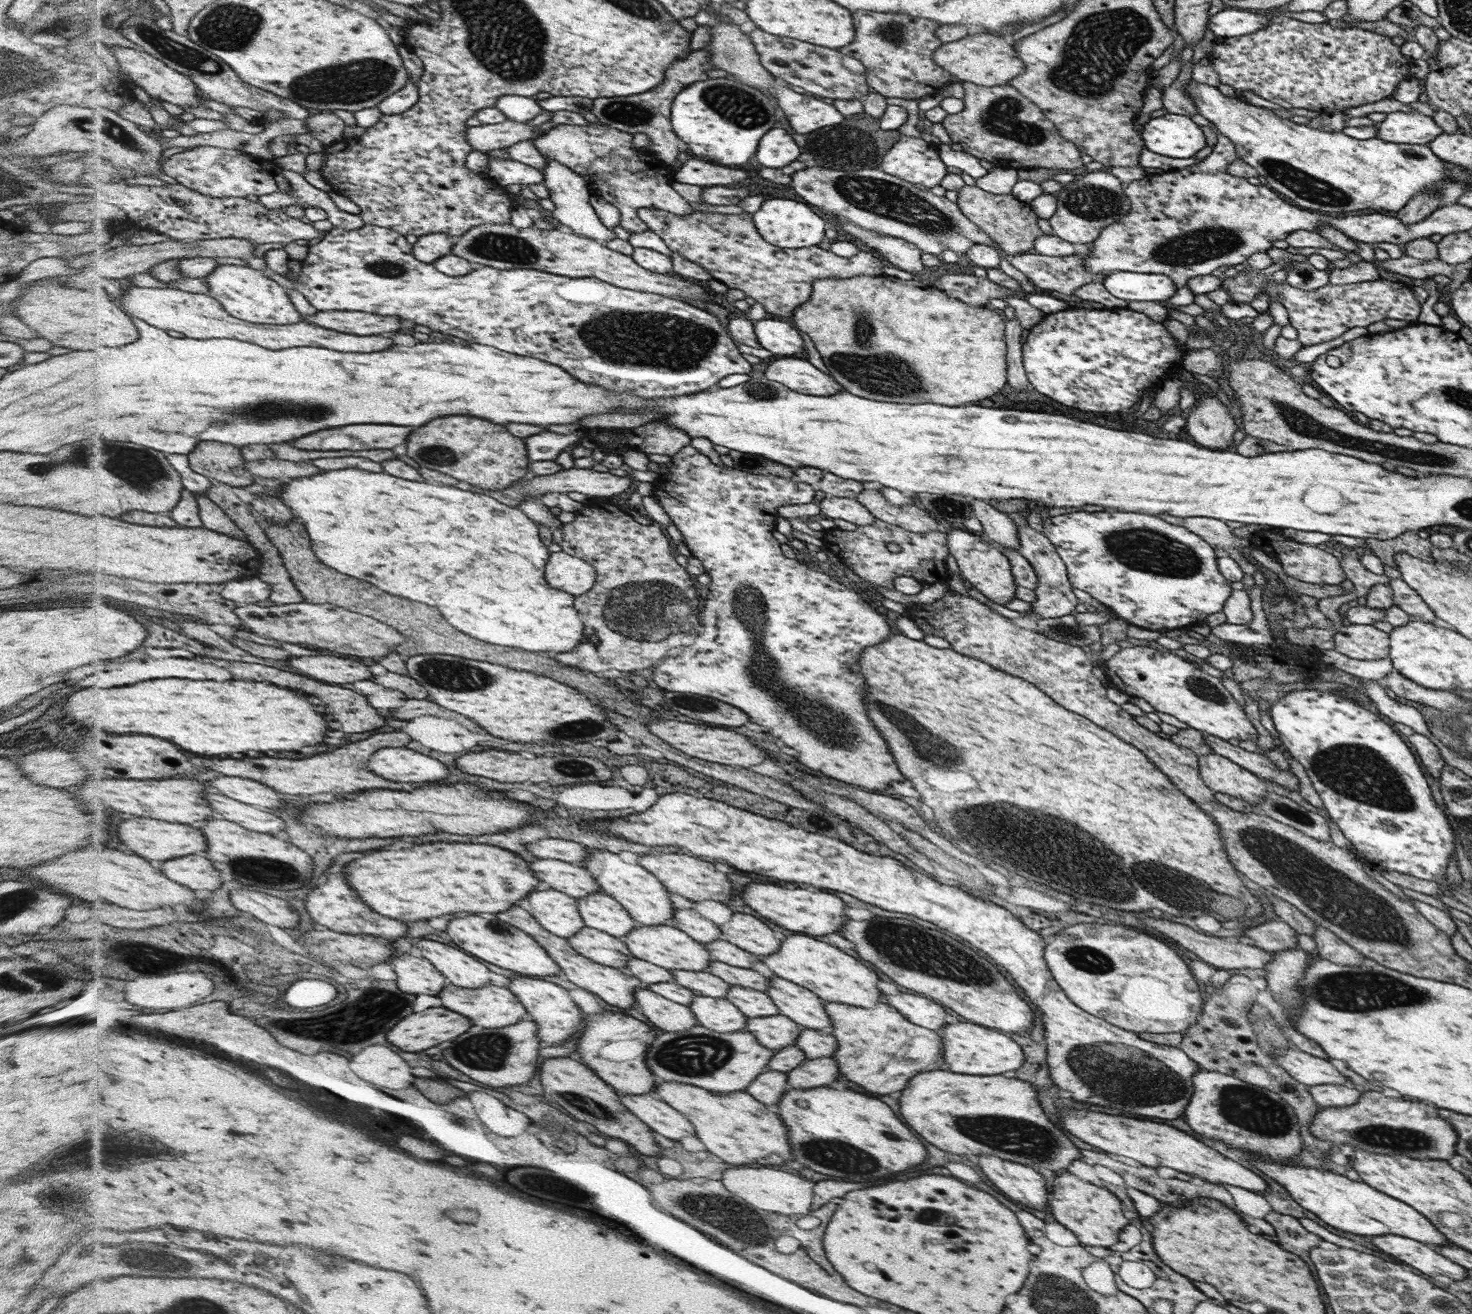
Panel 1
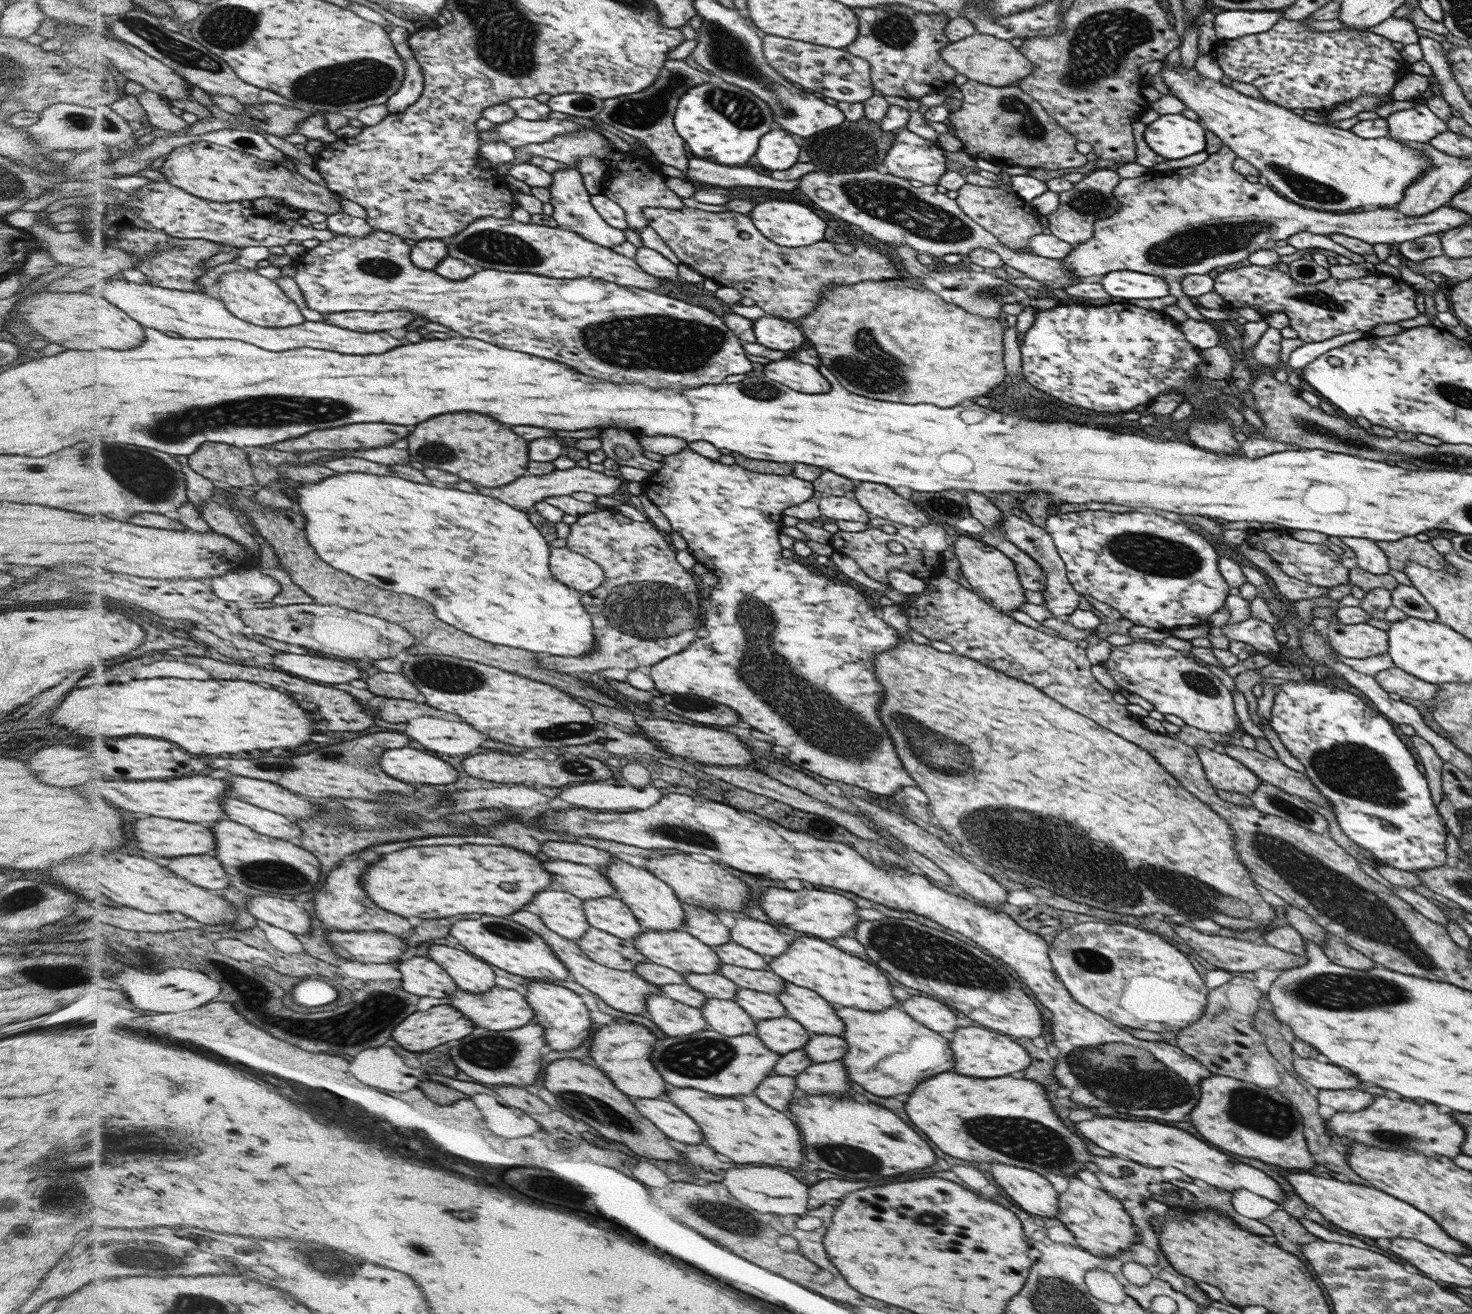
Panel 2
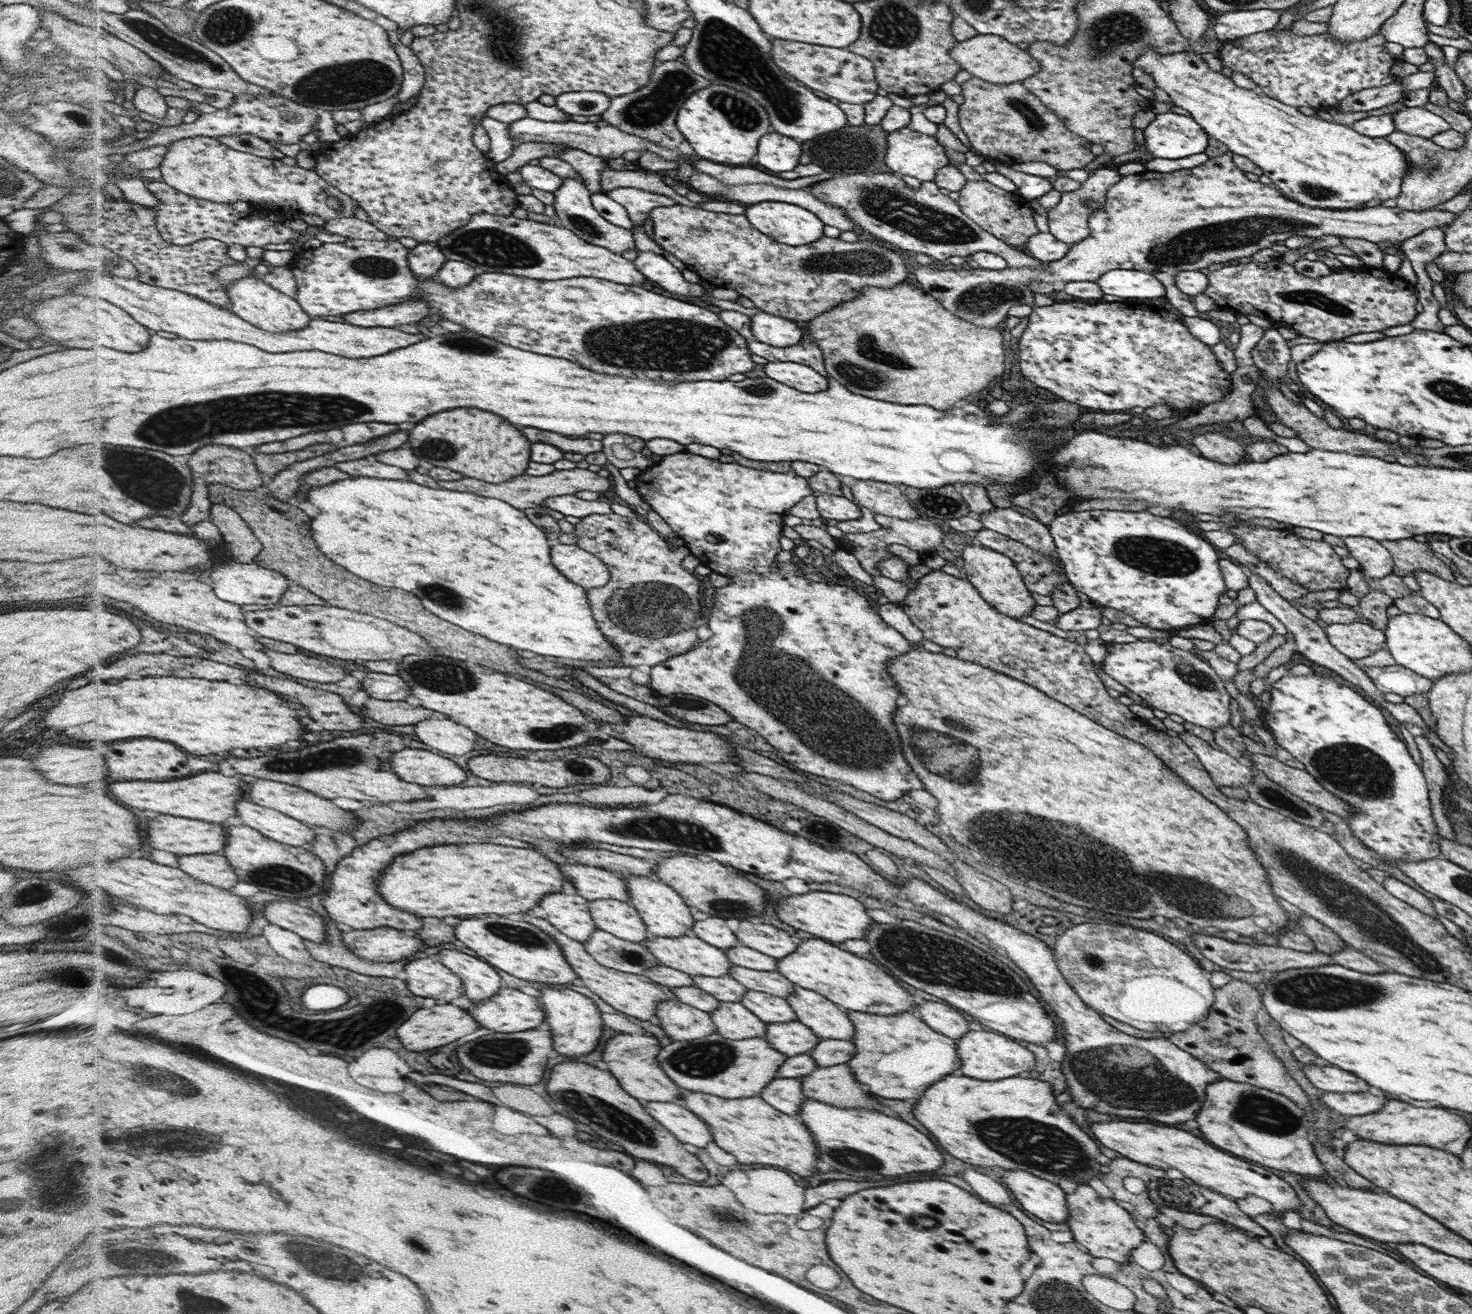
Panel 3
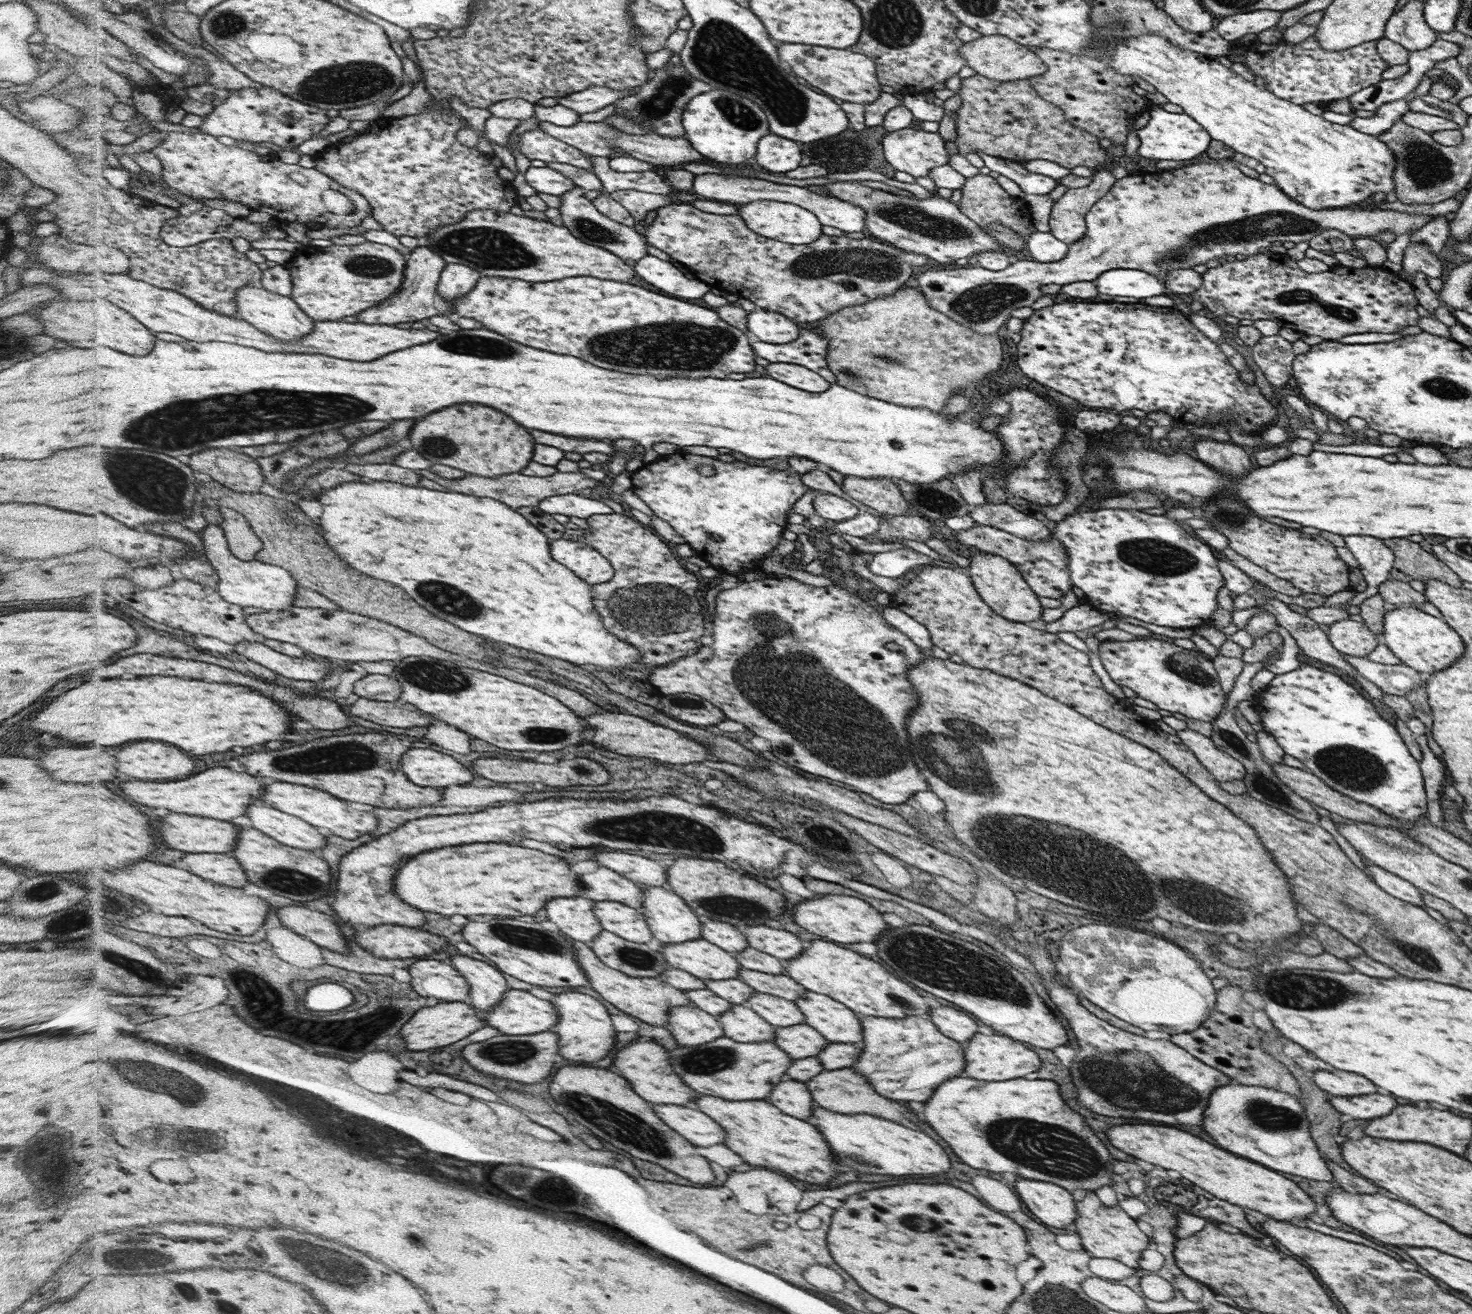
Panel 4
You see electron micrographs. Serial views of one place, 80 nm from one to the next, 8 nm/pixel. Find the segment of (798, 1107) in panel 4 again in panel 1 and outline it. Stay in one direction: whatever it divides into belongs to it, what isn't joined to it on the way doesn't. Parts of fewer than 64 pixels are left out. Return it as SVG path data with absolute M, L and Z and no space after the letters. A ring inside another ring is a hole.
M769 1068L761 1072L750 1082L750 1086L746 1088L748 1094L756 1094L754 1098L760 1102L768 1102L768 1104L776 1104L780 1100L780 1096L790 1089L785 1073L781 1073Z

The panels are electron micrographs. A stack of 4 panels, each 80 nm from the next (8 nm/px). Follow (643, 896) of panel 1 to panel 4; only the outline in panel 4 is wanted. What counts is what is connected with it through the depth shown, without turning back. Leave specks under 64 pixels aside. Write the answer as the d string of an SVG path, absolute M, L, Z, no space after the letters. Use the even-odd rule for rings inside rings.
M642 885L642 887L644 888L644 902L640 911L647 916L648 927L651 928L655 939L664 945L669 945L703 938L703 924L699 915L687 906L682 896L666 892L661 886Z

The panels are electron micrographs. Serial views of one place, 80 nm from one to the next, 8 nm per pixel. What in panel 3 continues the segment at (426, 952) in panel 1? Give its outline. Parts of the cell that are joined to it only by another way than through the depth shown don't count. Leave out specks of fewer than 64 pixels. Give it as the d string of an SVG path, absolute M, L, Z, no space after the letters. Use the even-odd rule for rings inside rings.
M442 949L436 960L460 978L466 996L474 1002L479 1003L494 997L498 988L501 988L496 967L492 968L489 962L482 962L477 957L468 956L455 949Z

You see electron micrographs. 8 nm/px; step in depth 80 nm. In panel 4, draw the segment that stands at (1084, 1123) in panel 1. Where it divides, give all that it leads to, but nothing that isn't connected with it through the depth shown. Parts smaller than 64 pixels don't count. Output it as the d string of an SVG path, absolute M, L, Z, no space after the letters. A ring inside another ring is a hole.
M1122 1124L1112 1126L1106 1130L1106 1136L1112 1146L1120 1148L1122 1152L1150 1162L1155 1166L1162 1166L1166 1170L1176 1170L1196 1184L1194 1189L1204 1190L1238 1206L1258 1210L1274 1220L1290 1220L1300 1218L1305 1221L1314 1212L1314 1201L1309 1194L1304 1193L1296 1183L1289 1178L1280 1175L1262 1164L1238 1158L1222 1148L1216 1148L1208 1142L1204 1142L1198 1136L1192 1136L1188 1132L1182 1132L1178 1128L1170 1126L1152 1126L1152 1124Z

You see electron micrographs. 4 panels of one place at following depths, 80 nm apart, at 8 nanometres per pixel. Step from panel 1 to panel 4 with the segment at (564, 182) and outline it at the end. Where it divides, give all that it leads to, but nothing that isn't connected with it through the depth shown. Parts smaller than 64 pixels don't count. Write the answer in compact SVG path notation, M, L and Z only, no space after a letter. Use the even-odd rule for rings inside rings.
M576 185L573 189L568 192L561 194L560 216L562 224L571 230L571 233L576 238L594 245L596 247L602 247L604 250L612 251L612 254L617 254L621 259L624 260L640 260L647 256L646 243L644 235L638 233L633 227L624 226L619 222L614 222L611 218L602 215L593 204L593 201L586 198L582 193L582 187Z

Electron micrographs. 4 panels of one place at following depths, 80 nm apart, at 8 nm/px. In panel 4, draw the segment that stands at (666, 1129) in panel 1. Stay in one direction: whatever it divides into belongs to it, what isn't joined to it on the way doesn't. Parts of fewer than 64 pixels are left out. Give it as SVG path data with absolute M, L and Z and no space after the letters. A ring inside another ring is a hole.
M656 1106L656 1114L694 1146L712 1146L724 1142L724 1130L706 1114L684 1106Z

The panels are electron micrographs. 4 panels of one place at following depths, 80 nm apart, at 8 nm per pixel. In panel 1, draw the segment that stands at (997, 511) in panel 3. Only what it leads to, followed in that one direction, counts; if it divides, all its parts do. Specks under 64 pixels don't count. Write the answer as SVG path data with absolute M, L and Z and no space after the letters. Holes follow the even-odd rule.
M1017 525L1017 529L1019 530L1019 552L1032 562L1036 573L1039 575L1039 584L1033 590L1036 593L1036 600L1031 603L1031 614L1038 619L1074 614L1074 607L1080 601L1072 591L1073 586L1067 577L1067 566L1056 553L1054 545L1044 533L1040 533L1028 525Z

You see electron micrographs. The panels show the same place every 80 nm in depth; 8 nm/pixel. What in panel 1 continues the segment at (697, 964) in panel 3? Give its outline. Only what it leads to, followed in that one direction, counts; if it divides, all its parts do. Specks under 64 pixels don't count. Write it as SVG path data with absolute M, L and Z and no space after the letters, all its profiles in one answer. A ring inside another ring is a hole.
M642 926L632 930L624 936L625 945L635 958L650 962L651 964L667 968L668 970L706 971L711 966L712 956L703 943L696 942L686 932L666 926Z

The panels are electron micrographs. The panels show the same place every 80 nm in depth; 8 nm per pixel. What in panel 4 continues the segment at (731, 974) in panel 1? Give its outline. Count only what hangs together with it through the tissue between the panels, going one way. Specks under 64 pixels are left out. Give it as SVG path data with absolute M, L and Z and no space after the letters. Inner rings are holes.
M740 967L739 979L751 986L755 992L776 995L778 998L794 1002L807 992L804 986L800 986L798 982L786 974L768 974Z

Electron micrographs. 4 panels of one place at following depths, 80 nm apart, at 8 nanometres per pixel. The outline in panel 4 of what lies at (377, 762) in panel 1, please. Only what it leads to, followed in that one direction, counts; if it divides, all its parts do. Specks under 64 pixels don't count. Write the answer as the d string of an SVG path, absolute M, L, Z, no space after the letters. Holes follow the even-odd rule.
M412 747L402 754L400 764L404 766L404 774L408 774L408 778L418 786L440 789L452 784L460 786L472 780L470 770L452 756L428 748Z

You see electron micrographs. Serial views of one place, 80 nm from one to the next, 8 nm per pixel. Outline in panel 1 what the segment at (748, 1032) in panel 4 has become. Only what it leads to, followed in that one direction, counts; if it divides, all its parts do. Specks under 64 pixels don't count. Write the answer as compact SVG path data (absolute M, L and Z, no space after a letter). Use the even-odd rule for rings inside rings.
M694 995L689 1007L697 1024L708 1030L734 1034L748 1028L748 1016L726 998Z

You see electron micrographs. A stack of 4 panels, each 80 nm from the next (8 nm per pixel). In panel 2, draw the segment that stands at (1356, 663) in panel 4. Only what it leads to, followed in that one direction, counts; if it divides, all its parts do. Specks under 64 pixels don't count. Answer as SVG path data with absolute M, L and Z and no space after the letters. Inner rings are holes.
M1388 668L1376 674L1374 678L1388 694L1396 691L1400 697L1415 698L1429 704L1430 700L1438 695L1439 685L1424 682L1400 668Z

